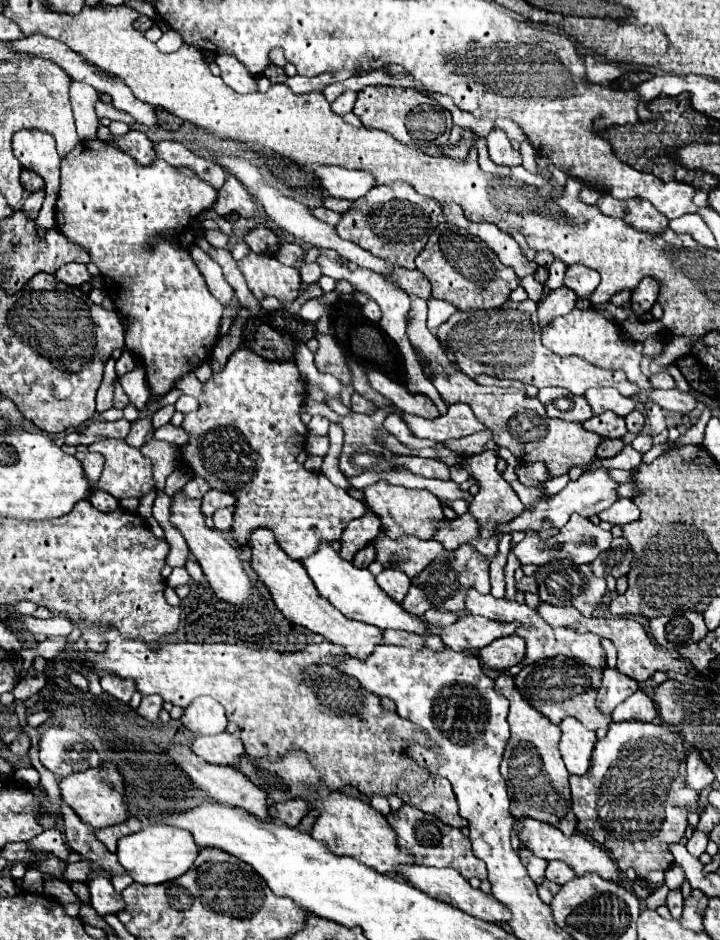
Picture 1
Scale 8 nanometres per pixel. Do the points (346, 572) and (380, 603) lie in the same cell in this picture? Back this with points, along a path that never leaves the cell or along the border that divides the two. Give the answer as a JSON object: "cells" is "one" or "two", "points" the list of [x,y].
{"cells":"one","points":[[358,589]]}

